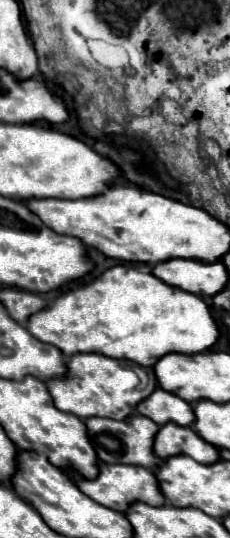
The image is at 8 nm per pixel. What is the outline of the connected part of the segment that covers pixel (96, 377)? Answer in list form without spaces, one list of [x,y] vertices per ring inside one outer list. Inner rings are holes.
[[[78,353],[68,357],[66,363],[68,371],[64,377],[52,377],[46,379],[46,387],[60,411],[72,413],[80,419],[88,417],[110,417],[110,419],[124,419],[128,417],[134,409],[136,403],[146,399],[154,389],[156,389],[156,377],[154,371],[148,367],[148,385],[144,389],[138,389],[138,375],[124,367],[122,361],[98,355],[98,353]]]

